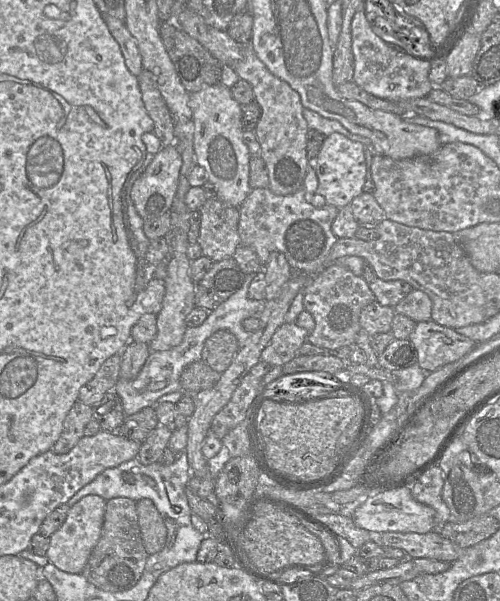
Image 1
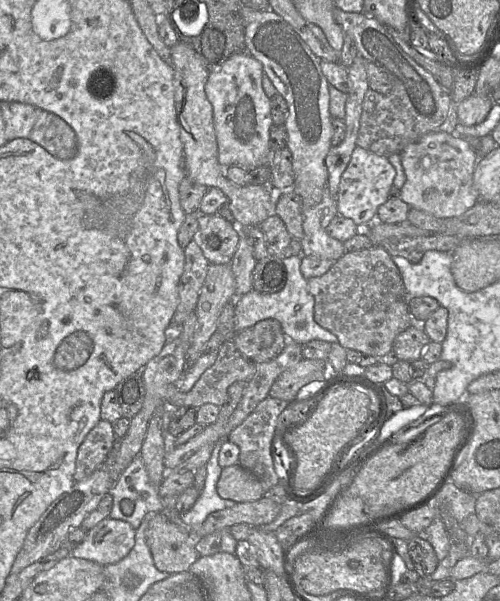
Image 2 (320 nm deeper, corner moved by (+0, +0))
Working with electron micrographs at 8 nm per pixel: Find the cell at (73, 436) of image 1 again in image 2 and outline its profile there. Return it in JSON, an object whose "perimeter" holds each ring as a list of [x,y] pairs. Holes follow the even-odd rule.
{"perimeter":[[[100,420],[86,435],[78,448],[74,472],[75,482],[89,477],[100,468],[113,449],[117,437],[113,426],[106,420]]]}

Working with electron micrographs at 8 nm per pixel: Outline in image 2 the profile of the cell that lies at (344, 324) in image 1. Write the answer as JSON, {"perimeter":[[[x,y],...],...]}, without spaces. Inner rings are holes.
{"perimeter":[[[381,246],[346,252],[322,276],[307,280],[315,300],[315,321],[333,333],[345,349],[380,357],[392,350],[394,339],[416,322],[408,307],[408,295],[392,256]]]}

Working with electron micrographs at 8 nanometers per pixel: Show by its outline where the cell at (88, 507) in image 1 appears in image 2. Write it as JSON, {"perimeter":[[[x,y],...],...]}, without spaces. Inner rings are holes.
{"perimeter":[[[105,518],[86,532],[84,540],[70,551],[71,556],[102,566],[114,564],[131,551],[135,534],[128,522]]]}

